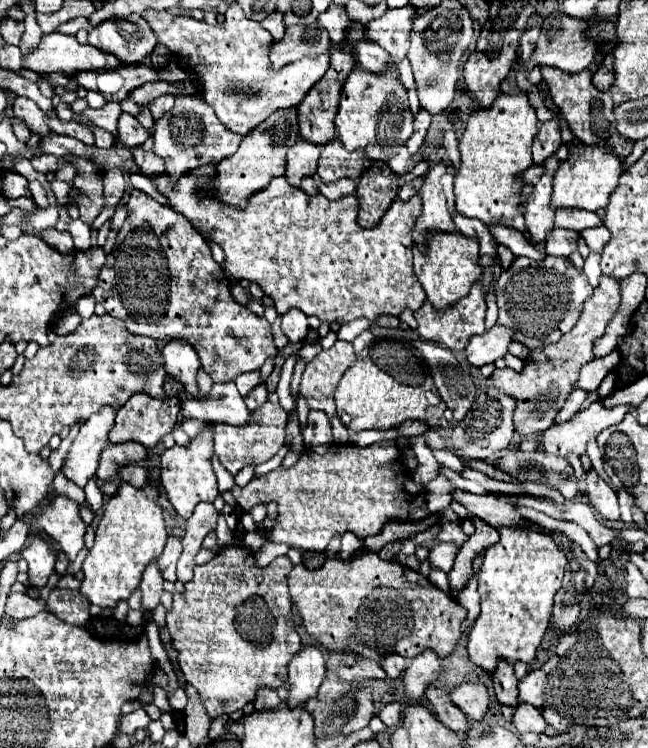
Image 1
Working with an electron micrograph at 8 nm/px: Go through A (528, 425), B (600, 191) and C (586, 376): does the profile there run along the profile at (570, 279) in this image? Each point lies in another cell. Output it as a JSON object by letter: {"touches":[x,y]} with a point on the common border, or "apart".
{"A":{"touches":[568,330]},"B":"apart","C":"apart"}

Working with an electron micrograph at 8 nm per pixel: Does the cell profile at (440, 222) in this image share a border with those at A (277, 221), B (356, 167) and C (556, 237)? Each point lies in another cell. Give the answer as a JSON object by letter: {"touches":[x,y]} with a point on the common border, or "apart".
{"A":{"touches":[417,217]},"B":"apart","C":"apart"}

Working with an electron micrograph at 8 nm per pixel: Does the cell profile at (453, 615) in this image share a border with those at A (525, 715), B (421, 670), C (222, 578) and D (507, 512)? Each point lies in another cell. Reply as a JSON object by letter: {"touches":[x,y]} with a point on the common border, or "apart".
{"A":"apart","B":{"touches":[426,650]},"C":{"touches":[289,592]},"D":"apart"}

